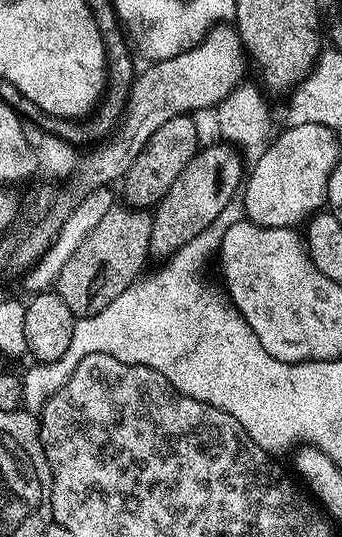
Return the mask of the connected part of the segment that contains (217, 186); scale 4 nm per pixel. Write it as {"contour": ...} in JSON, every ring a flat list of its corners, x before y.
{"contour":[[224,142,212,143,196,151,194,158,186,162,186,170,174,178,174,186,170,186,151,213,152,235,148,239,150,252,171,254,205,228,215,225,224,207,231,202,232,195,235,192,237,195,241,189,246,174,246,164,244,168,243,162,241,153]]}

